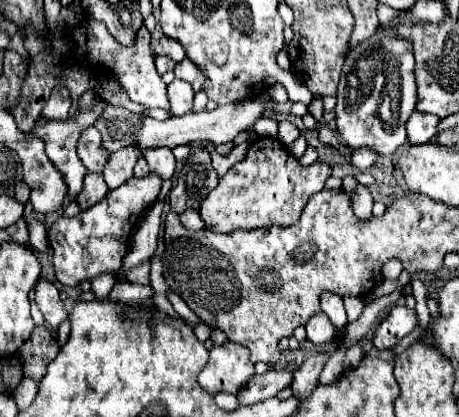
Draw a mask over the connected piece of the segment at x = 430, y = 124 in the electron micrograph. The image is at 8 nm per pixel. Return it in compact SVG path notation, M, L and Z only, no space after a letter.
M414 111L406 123L408 129L408 139L414 145L424 145L430 141L430 137L436 133L436 125L438 125L440 117L434 117L430 113L420 113Z

